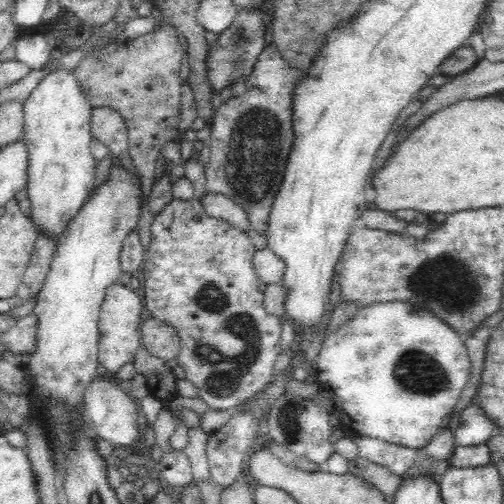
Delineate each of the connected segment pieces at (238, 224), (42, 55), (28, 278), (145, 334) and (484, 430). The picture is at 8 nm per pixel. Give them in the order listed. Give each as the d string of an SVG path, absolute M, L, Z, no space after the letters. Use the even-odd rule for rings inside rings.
M206 193L199 200L204 207L204 211L210 217L220 218L230 225L242 230L244 233L250 232L250 221L244 213L244 209L226 195L218 193Z
M43 34L22 35L15 42L14 58L33 69L43 69L58 54L58 50L46 43Z
M37 230L37 239L35 240L32 256L22 280L29 288L30 297L37 296L46 280L52 258L54 258L56 244L57 241L54 241L52 237L48 237L44 231Z
M148 317L138 331L141 333L141 344L152 356L165 362L179 356L181 340L173 326Z
M475 401L461 412L460 425L454 432L456 446L478 446L484 444L496 431L482 407Z

